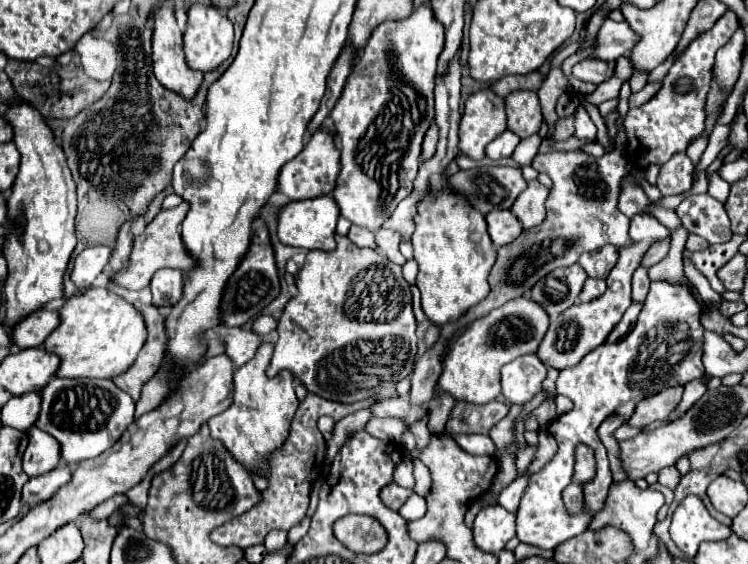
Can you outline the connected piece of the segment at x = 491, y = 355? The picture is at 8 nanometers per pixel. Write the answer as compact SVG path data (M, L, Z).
M511 299L509 303L505 303L505 307L493 309L489 315L473 321L473 325L451 345L443 361L443 373L439 377L441 389L451 393L455 399L463 399L469 403L493 401L501 393L501 367L521 355L535 353L547 329L547 311L531 299Z

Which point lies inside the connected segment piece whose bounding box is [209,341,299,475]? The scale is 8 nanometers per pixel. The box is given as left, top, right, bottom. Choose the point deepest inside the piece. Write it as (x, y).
(257, 423)

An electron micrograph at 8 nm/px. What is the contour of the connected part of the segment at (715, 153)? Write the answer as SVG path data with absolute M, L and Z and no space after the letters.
M717 125L709 137L709 145L705 149L705 153L701 155L697 167L695 167L695 173L699 171L705 171L721 153L721 149L727 145L727 135L729 135L729 125Z

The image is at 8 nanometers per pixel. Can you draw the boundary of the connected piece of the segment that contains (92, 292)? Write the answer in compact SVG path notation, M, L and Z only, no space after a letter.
M89 287L85 293L69 297L59 309L59 319L59 327L43 343L45 351L61 359L55 377L113 379L133 365L147 339L141 313L105 287Z

